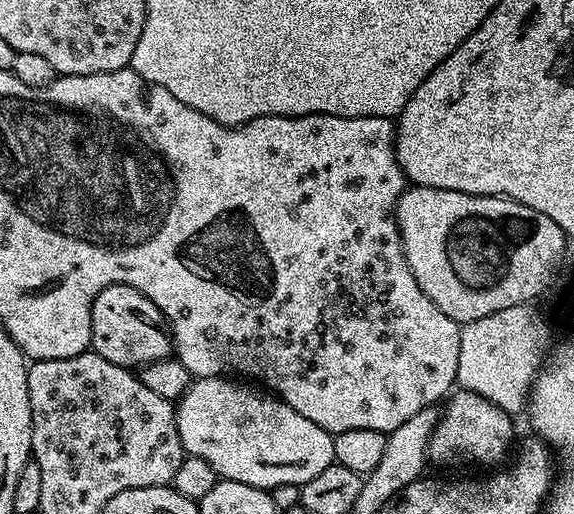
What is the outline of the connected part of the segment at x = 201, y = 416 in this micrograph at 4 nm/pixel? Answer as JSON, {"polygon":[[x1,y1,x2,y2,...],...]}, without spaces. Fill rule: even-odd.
{"polygon":[[228,376,196,378,176,406,176,423,184,445,184,453,206,460,206,464,210,464,221,479,238,484,250,484,259,490,271,492,282,484,304,486,310,480,314,480,318,472,333,465,333,435,318,428,314,420,306,420,306,416,294,412,294,408,290,408,290,404,286,404,282,399,268,392,264,392,264,395,260,395,259,392,261,393,255,385,245,384]]}

